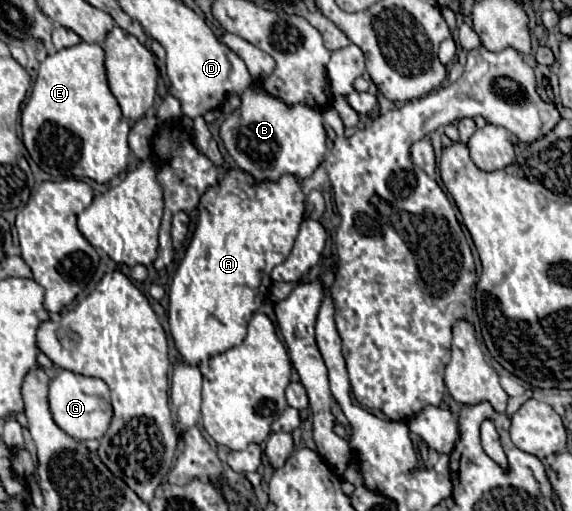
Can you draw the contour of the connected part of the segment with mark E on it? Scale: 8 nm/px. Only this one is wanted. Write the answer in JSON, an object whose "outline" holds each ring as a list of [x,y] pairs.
{"outline":[[[81,42],[77,46],[71,46],[47,56],[39,66],[39,74],[37,74],[31,98],[27,100],[21,112],[21,128],[23,128],[23,144],[29,156],[35,160],[35,164],[43,172],[51,174],[53,178],[85,178],[87,176],[103,184],[127,168],[129,122],[121,120],[123,114],[115,96],[109,90],[103,62],[105,62],[105,52],[99,44]]]}

